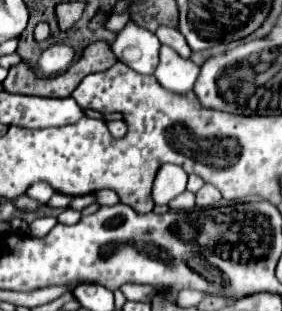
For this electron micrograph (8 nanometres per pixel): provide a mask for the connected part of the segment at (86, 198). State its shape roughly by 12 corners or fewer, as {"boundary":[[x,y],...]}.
{"boundary":[[94,193],[73,197],[69,207],[81,211],[96,203]]}

